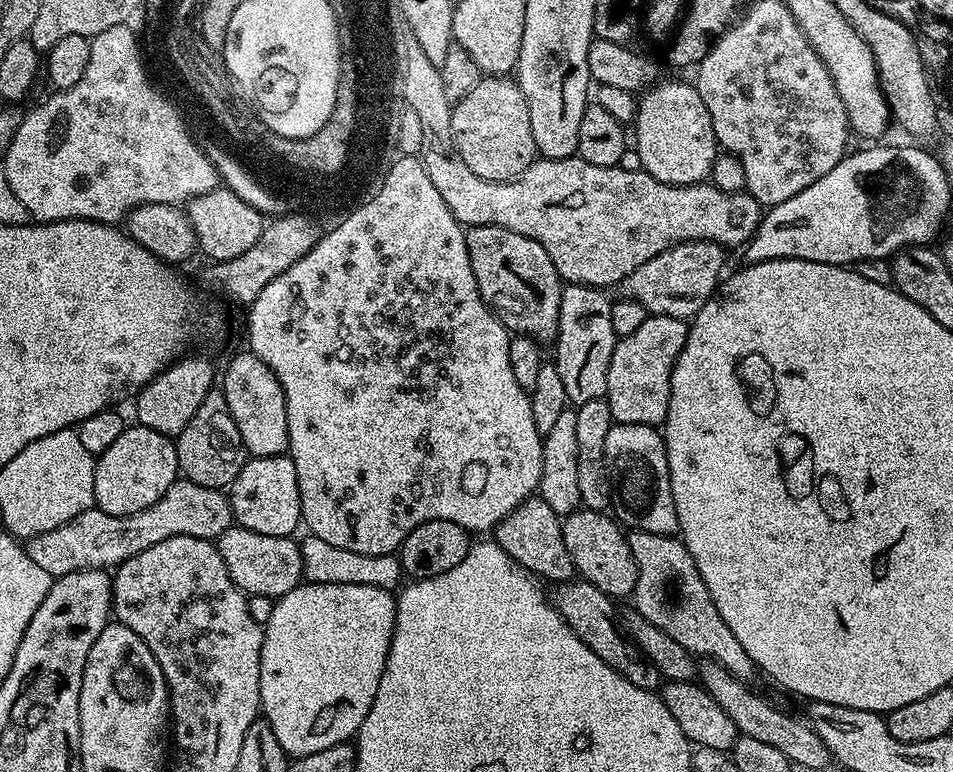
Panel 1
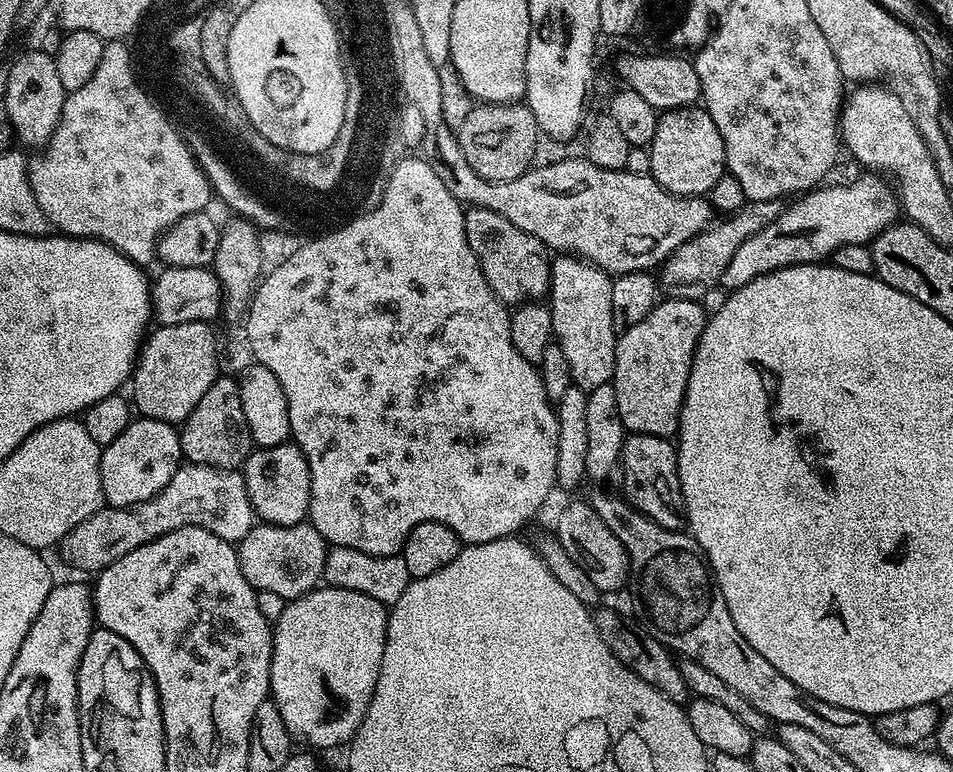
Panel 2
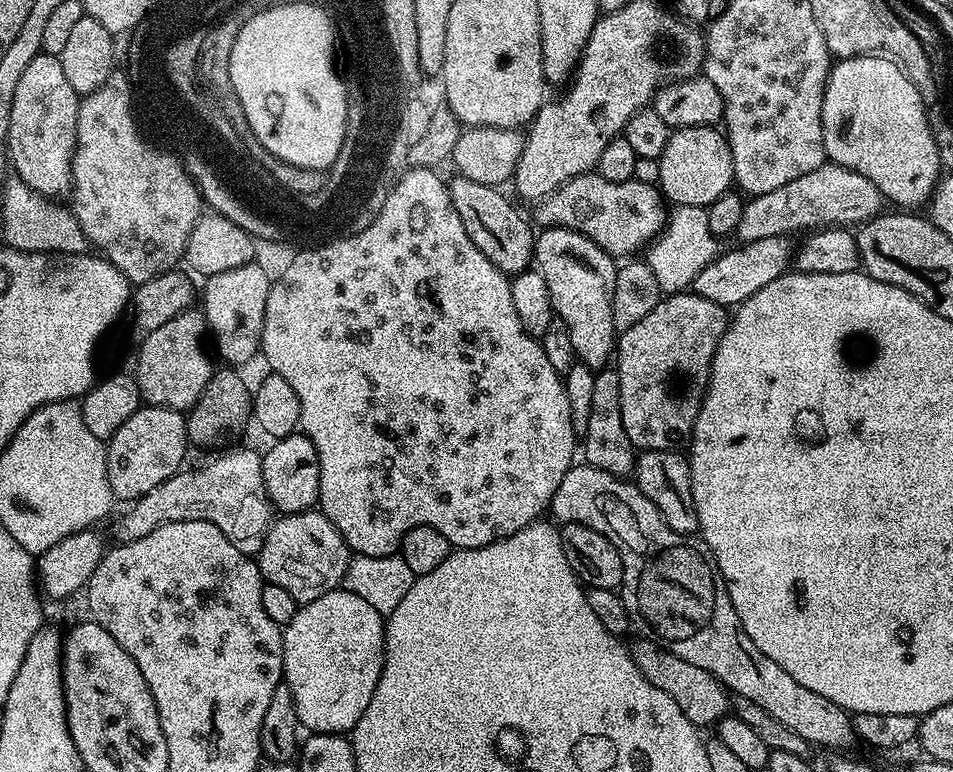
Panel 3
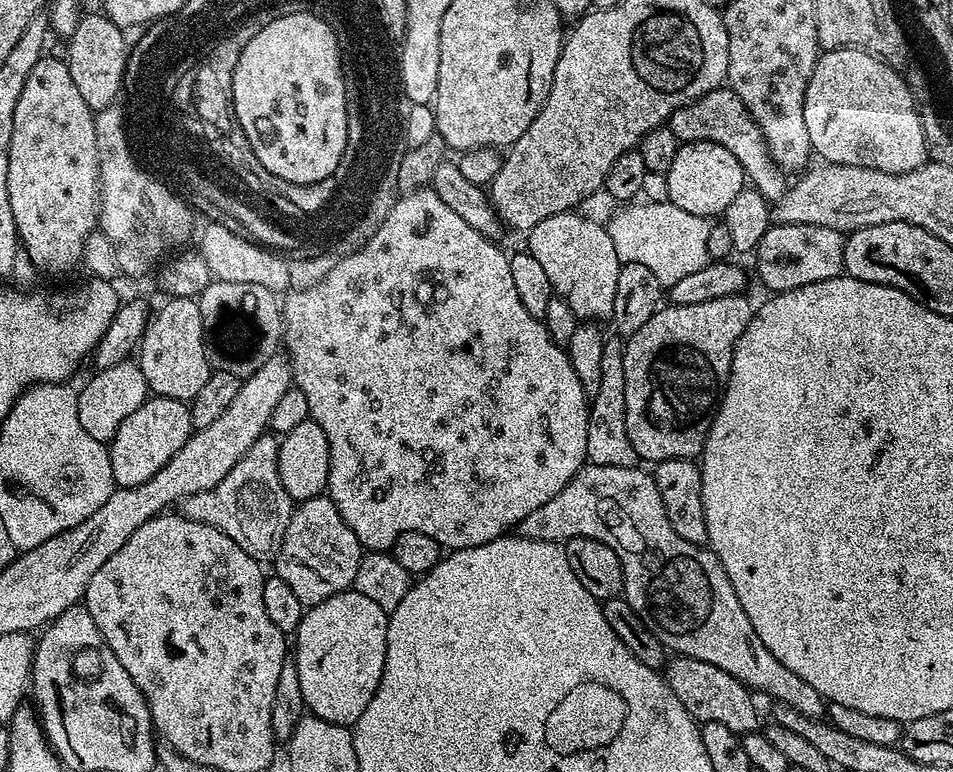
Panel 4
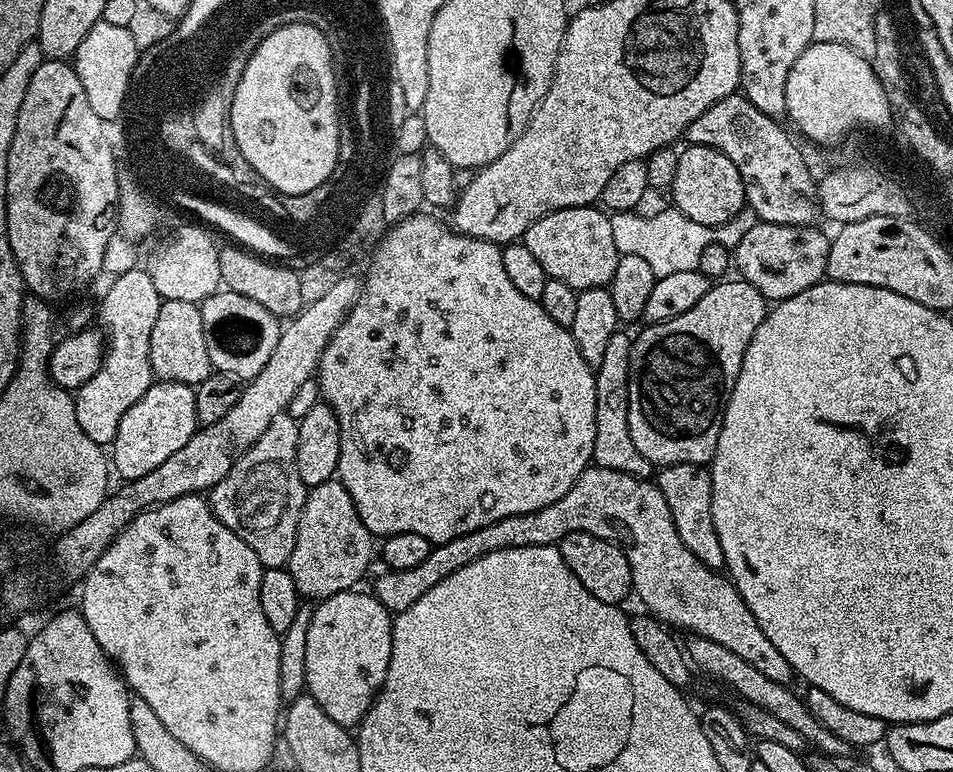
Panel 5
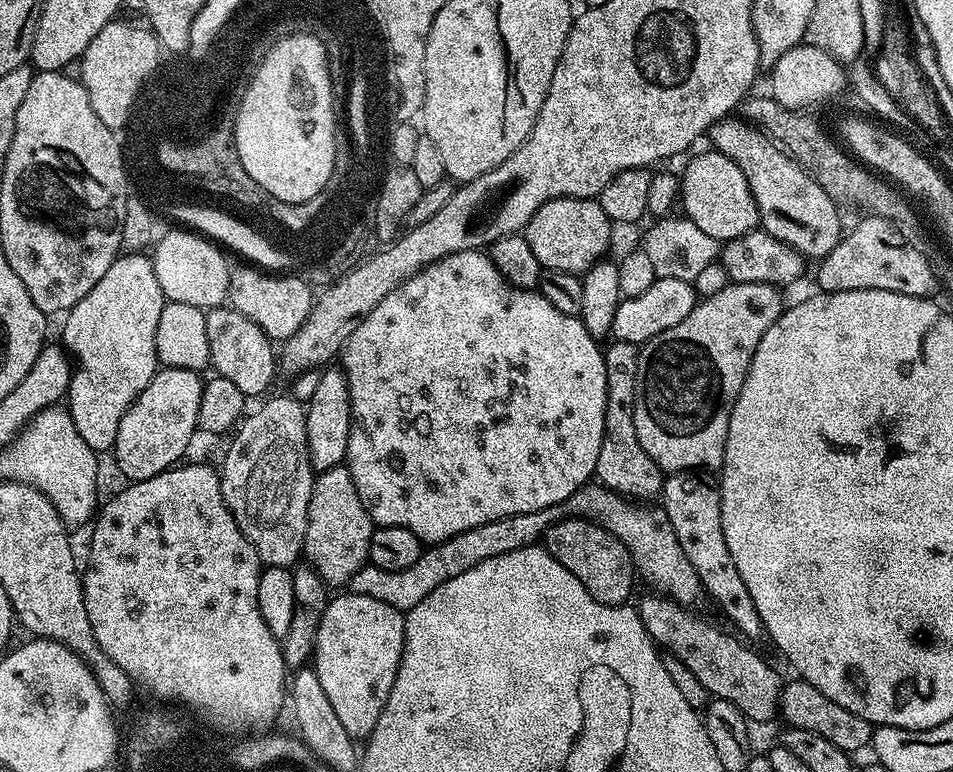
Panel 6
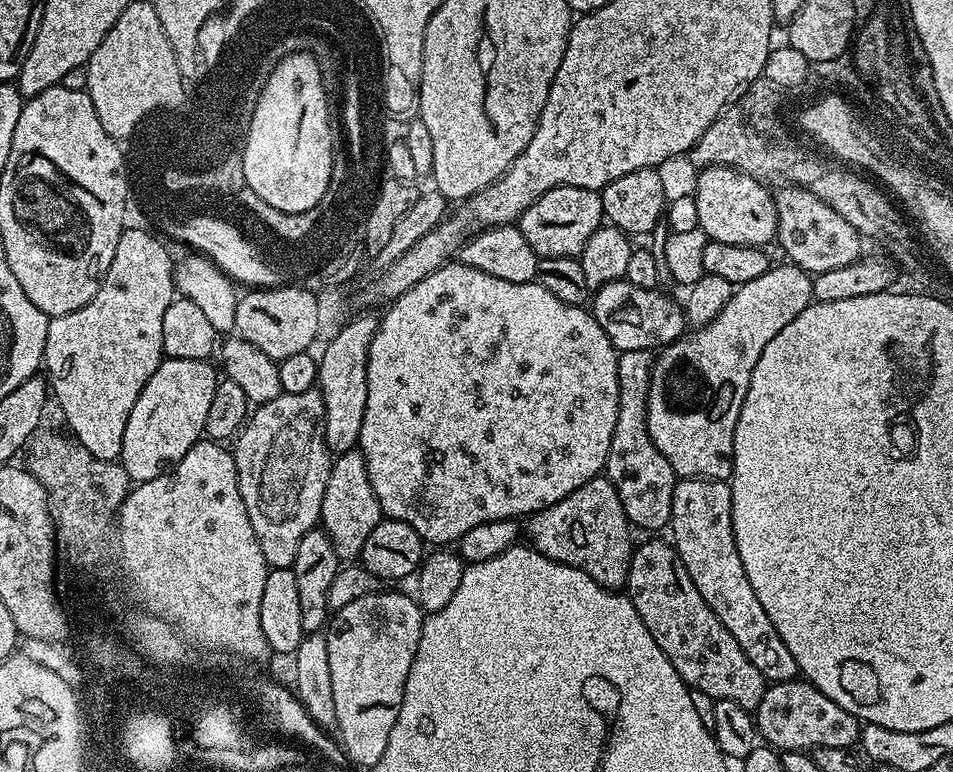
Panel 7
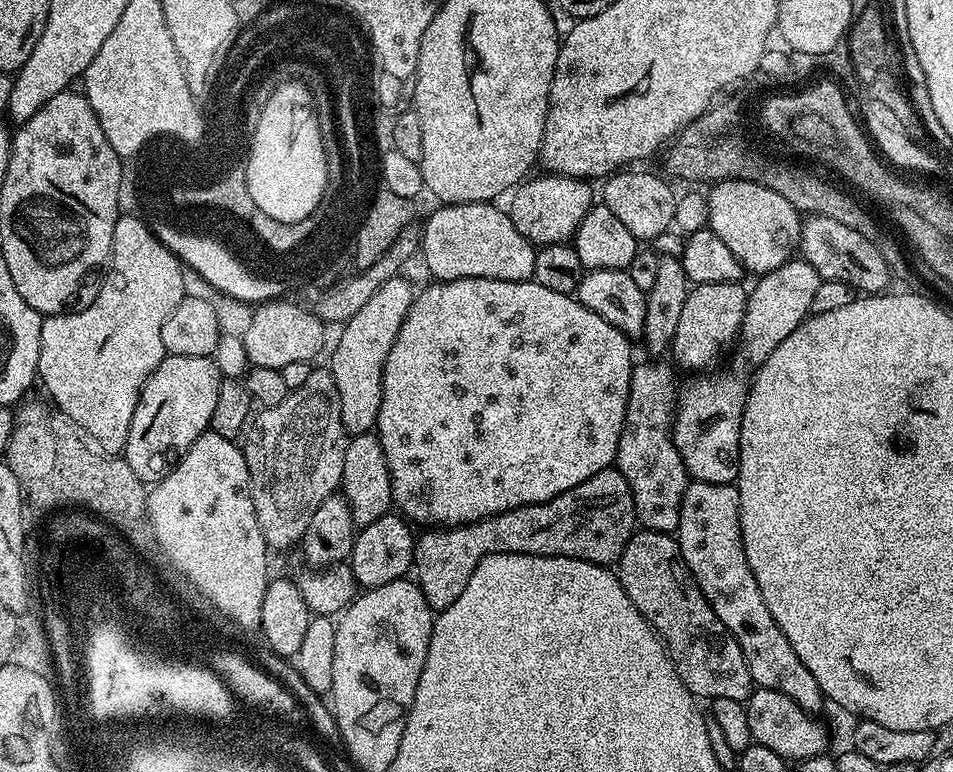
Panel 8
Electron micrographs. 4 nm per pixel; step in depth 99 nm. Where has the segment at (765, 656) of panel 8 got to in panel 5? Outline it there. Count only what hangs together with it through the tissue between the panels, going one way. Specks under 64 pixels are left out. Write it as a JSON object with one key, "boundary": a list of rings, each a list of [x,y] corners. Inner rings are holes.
{"boundary":[[[666,464],[655,473],[654,483],[662,490],[666,506],[670,506],[670,518],[674,518],[678,538],[686,542],[686,550],[690,550],[698,562],[717,570],[723,569],[722,542],[718,542],[718,530],[714,530],[711,471],[703,464]]]}

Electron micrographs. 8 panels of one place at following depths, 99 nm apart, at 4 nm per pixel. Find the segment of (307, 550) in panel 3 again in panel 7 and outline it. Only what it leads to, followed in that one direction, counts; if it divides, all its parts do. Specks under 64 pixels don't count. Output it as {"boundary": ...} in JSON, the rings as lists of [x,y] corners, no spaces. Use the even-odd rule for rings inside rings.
{"boundary":[[[358,450],[339,453],[332,462],[326,494],[322,494],[320,524],[341,561],[352,562],[359,557],[362,546],[366,546],[366,538],[370,538],[370,530],[374,530],[381,519],[380,503],[366,470],[366,458]]]}

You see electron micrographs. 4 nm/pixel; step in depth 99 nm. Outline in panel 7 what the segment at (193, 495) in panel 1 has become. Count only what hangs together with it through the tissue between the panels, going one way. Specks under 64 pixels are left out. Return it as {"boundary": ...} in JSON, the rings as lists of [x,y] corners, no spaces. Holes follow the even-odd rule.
{"boundary":[[[316,388],[302,390],[302,394],[281,392],[278,398],[259,405],[235,437],[238,490],[242,494],[242,502],[246,502],[250,526],[254,526],[254,534],[262,546],[269,568],[291,568],[298,554],[298,542],[302,542],[304,535],[320,524],[322,494],[326,494],[326,482],[330,482],[334,459],[324,440],[325,414],[324,399]]]}

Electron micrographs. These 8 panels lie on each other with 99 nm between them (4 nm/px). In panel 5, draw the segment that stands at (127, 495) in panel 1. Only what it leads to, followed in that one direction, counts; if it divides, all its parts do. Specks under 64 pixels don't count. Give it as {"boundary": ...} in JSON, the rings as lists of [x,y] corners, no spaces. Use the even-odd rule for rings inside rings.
{"boundary":[[[161,380],[153,382],[150,390],[122,414],[118,434],[110,445],[110,464],[124,482],[131,482],[158,470],[170,454],[178,454],[186,442],[198,431],[196,419],[196,389],[191,384]]]}

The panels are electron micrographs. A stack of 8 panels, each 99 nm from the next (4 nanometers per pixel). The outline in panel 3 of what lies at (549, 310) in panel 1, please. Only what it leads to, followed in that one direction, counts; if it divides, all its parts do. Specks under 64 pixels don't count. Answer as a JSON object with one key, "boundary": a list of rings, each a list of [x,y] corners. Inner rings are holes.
{"boundary":[[[459,174],[447,181],[450,202],[454,202],[454,210],[458,210],[458,218],[462,218],[462,226],[466,226],[466,234],[470,234],[470,242],[498,266],[505,274],[523,272],[534,260],[533,225],[520,217],[520,212],[503,196],[499,187],[474,182]]]}

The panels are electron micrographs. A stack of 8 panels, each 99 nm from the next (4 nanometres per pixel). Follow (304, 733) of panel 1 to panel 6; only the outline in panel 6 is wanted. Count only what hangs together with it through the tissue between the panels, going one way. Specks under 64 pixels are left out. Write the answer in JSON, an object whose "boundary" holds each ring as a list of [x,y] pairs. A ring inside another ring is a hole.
{"boundary":[[[351,590],[345,591],[345,596],[333,595],[326,606],[326,614],[322,614],[322,626],[318,626],[314,653],[314,667],[318,674],[318,682],[322,682],[322,690],[326,693],[326,698],[330,698],[330,707],[333,708],[334,714],[338,714],[346,734],[350,734],[357,742],[363,741],[372,733],[378,722],[378,714],[382,714],[386,706],[386,698],[390,698],[390,686],[394,686],[394,674],[398,674],[398,662],[402,658],[404,649],[404,617],[405,613],[398,611],[394,606],[386,606],[386,602],[378,602],[378,598],[366,598],[366,594],[354,594]]]}

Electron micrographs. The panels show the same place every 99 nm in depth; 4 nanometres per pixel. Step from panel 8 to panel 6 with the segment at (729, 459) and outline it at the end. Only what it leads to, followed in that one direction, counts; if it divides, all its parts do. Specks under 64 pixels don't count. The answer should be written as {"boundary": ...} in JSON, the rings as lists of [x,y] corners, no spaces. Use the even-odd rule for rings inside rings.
{"boundary":[[[746,282],[745,284],[728,283],[718,294],[710,294],[697,299],[695,306],[678,322],[678,326],[670,326],[670,330],[662,330],[645,344],[639,345],[640,357],[638,358],[638,390],[634,394],[634,430],[638,430],[638,442],[642,442],[642,450],[654,458],[654,462],[665,474],[673,472],[694,472],[697,470],[719,470],[724,464],[726,454],[726,434],[730,430],[730,414],[734,410],[734,402],[742,390],[742,382],[746,382],[746,374],[750,370],[750,362],[754,358],[754,350],[758,350],[758,342],[762,342],[762,334],[774,326],[774,322],[784,311],[786,301],[780,297],[781,289],[775,284],[759,284]]]}

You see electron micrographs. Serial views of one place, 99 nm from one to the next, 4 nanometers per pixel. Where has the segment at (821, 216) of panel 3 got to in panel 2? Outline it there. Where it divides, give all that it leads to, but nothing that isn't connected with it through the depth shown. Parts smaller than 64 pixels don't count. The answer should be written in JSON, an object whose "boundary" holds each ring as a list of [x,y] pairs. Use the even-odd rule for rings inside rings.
{"boundary":[[[754,200],[745,203],[739,212],[733,212],[725,219],[728,220],[725,224],[713,223],[682,246],[678,246],[678,250],[664,261],[658,272],[658,284],[663,295],[674,300],[703,301],[704,295],[720,284],[722,270],[726,270],[730,258],[734,258],[738,246],[742,246],[746,238],[758,234],[758,230],[770,226],[770,222],[774,222],[774,218],[778,218],[781,211],[782,204],[779,200]]]}

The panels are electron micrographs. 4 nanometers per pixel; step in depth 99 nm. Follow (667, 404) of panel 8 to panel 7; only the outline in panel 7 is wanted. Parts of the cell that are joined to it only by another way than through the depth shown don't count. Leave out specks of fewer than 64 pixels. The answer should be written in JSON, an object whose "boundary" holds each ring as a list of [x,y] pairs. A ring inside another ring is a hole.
{"boundary":[[[630,350],[618,355],[618,422],[614,422],[614,434],[604,463],[604,472],[614,490],[618,490],[629,525],[636,530],[645,528],[648,534],[659,533],[656,532],[659,528],[667,529],[671,525],[674,486],[678,479],[648,433],[646,410],[653,359],[649,350]]]}

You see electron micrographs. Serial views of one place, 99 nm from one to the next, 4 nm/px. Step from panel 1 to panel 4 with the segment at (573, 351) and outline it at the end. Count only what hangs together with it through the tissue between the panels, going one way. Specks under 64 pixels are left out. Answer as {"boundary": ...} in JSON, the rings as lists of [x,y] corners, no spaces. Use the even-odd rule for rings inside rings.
{"boundary":[[[573,210],[542,218],[538,226],[528,229],[526,233],[526,251],[544,267],[553,293],[564,300],[570,310],[574,310],[577,321],[604,322],[614,310],[621,263],[607,227],[578,213]]]}

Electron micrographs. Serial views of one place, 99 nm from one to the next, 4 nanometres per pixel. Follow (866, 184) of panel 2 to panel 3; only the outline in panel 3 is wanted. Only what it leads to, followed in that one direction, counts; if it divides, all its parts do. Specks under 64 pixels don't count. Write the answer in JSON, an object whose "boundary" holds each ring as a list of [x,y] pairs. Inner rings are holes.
{"boundary":[[[789,237],[758,238],[758,242],[741,243],[740,248],[732,248],[729,252],[721,251],[718,257],[692,280],[691,291],[697,292],[702,298],[710,298],[710,302],[718,302],[725,306],[739,306],[746,298],[753,296],[762,286],[774,282],[774,278],[789,271],[790,261],[794,256],[793,245]]]}

